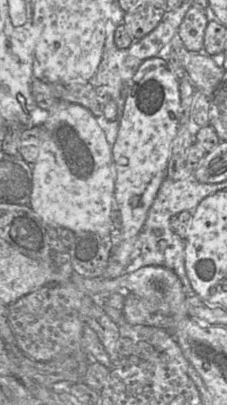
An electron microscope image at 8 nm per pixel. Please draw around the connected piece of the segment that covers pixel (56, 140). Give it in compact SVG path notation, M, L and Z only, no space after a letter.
M57 100L42 126L44 140L33 163L30 208L48 228L111 234L115 166L112 146L97 118L80 104Z

